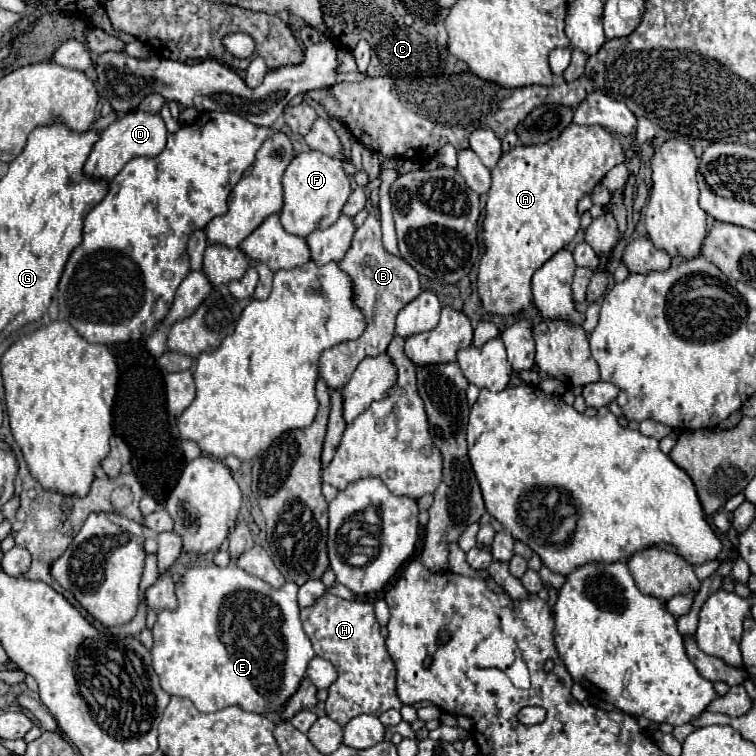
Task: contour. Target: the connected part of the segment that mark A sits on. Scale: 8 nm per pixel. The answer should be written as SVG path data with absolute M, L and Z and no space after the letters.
M568 125L558 139L550 139L542 145L516 145L504 153L498 165L492 169L492 187L486 197L486 219L484 219L484 243L486 253L480 259L478 271L478 295L482 307L488 313L502 317L518 315L530 305L532 299L532 275L538 271L552 255L568 247L580 229L576 205L578 201L592 193L602 177L616 165L624 163L626 155L618 139L600 125Z

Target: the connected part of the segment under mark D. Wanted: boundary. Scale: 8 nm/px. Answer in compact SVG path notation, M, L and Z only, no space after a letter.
M148 111L124 113L108 129L102 131L100 141L94 145L84 165L84 173L90 177L114 179L130 159L140 157L140 155L156 157L160 151L164 151L166 139L168 139L168 131L164 127L164 119L160 117L160 113L148 113Z

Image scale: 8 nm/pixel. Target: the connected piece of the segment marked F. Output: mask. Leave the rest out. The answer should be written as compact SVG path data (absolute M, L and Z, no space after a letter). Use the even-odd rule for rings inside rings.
M320 151L298 153L284 171L284 207L280 213L282 227L300 237L308 237L316 229L328 229L342 215L342 209L352 193L350 177L344 171L344 161Z

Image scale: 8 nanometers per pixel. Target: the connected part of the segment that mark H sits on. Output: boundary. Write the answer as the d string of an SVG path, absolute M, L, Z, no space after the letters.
M326 593L316 605L302 609L300 619L316 655L328 659L338 669L338 679L328 687L326 699L326 713L336 723L344 727L356 715L370 713L380 717L388 709L402 707L396 695L396 669L386 651L384 637L380 635L372 603L346 601Z

